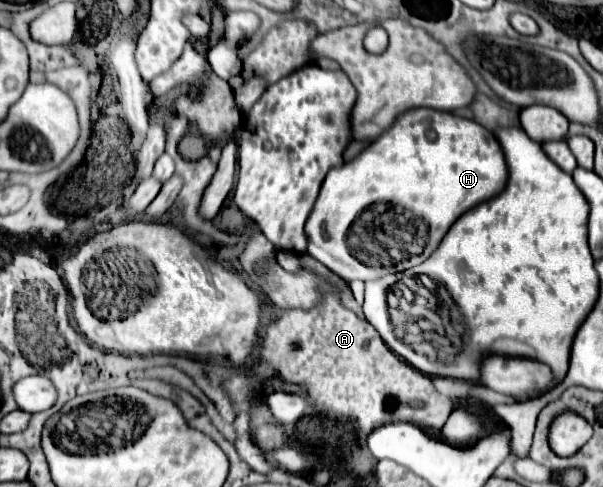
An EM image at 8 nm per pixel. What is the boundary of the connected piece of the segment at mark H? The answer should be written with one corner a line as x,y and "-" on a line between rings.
431,108
409,110
357,158
341,168
329,170
315,208
305,224
309,240
307,254
347,282
367,282
389,274
389,268
385,266
367,268
361,264
345,244
351,222
367,206
375,202
391,202
427,222
427,246
417,254
417,264
421,264
431,256
461,214
503,192
507,176
505,154
493,132
473,120
449,112
437,112

